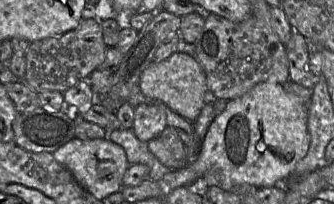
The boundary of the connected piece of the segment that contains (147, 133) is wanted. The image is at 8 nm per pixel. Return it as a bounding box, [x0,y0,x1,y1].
[132,102,168,142]

